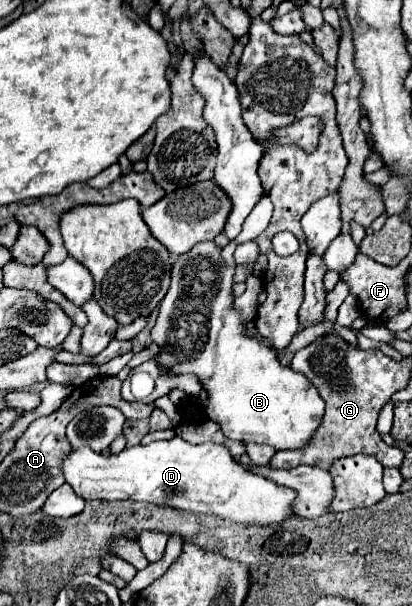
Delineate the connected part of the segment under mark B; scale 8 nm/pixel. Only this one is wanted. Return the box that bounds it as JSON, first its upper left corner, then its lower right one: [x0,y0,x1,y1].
[151,241,325,449]

